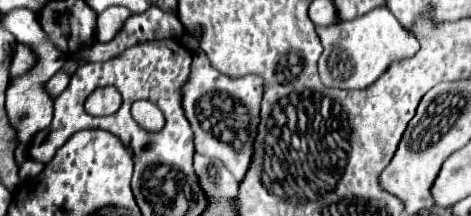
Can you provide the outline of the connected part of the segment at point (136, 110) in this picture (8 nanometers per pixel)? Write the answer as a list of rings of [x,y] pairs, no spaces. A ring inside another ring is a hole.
[[[135,101],[131,107],[131,115],[137,119],[137,123],[149,131],[157,131],[165,125],[163,113],[149,101]]]

